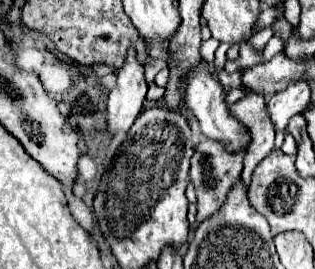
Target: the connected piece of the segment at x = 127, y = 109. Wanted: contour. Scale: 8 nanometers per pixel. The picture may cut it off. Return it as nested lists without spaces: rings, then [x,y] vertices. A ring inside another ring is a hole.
[[[128,49],[124,65],[118,69],[116,77],[118,83],[108,95],[108,131],[114,135],[132,127],[148,91],[144,63],[140,63],[134,49]]]

